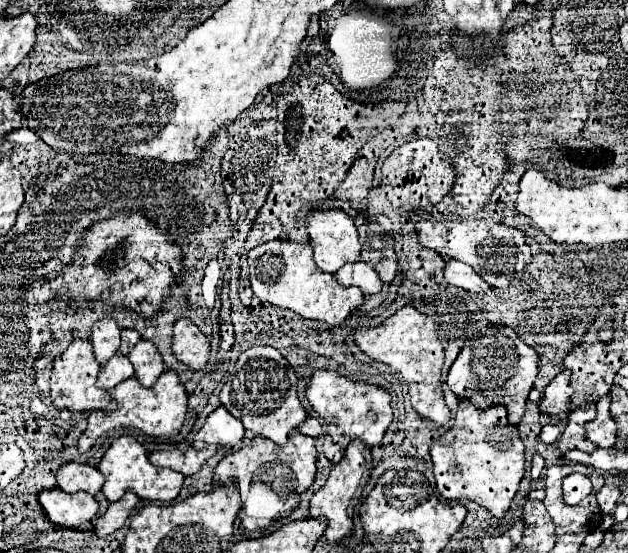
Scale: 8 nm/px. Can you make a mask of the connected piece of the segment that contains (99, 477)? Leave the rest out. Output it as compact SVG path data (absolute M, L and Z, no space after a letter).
M67 462L57 470L57 486L63 492L87 492L87 494L97 494L105 482L105 476L89 466L89 464L77 464L77 462Z

